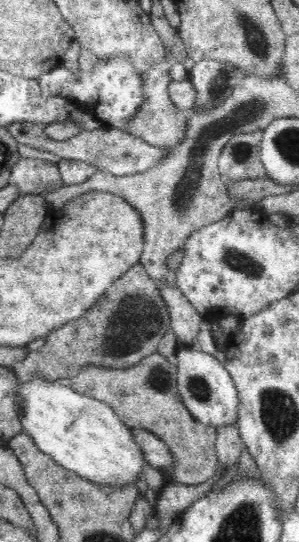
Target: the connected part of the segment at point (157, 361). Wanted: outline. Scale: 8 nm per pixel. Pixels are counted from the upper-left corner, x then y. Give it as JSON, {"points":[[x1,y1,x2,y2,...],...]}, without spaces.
{"points":[[154,352,130,368,88,364,76,376,59,382,62,386,72,387,78,394,105,402,129,427,142,428,160,437,174,457,174,466,163,473,167,481,192,487,208,482,216,474,219,462,215,449,216,430,198,422,184,406,177,387,177,366,167,357]]}

